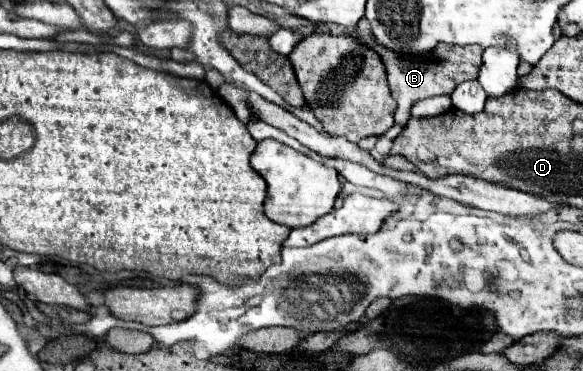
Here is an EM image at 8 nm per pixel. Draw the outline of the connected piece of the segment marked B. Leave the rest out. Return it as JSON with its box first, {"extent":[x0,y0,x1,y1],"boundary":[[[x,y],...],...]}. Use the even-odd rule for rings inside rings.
{"extent":[350,31,484,125],"boundary":[[[352,31],[350,37],[358,39],[362,45],[370,47],[372,51],[376,51],[382,57],[382,63],[388,71],[388,85],[392,91],[394,101],[398,103],[396,111],[394,111],[394,119],[400,125],[406,125],[410,119],[410,109],[416,101],[428,99],[428,97],[436,97],[436,95],[450,95],[458,83],[468,81],[468,79],[476,79],[480,73],[480,63],[482,63],[482,53],[484,49],[478,45],[470,45],[470,47],[452,47],[452,45],[436,45],[436,49],[432,53],[424,55],[400,55],[396,51],[390,51],[388,47],[380,45],[372,33],[368,35],[360,35],[358,31]]]}

